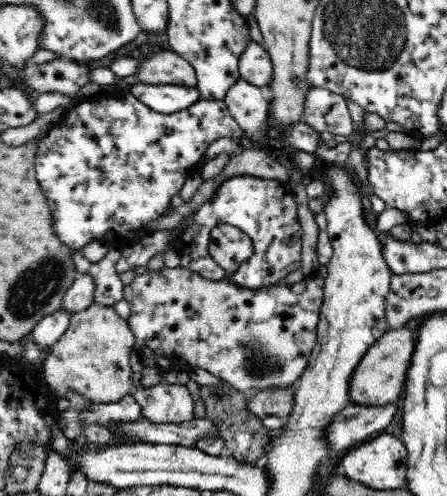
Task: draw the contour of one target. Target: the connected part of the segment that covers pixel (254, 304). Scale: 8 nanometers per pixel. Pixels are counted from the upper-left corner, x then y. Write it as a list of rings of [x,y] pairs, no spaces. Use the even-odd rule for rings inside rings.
[[[165,267],[137,275],[133,282],[124,286],[124,299],[131,305],[128,323],[135,335],[134,349],[143,364],[141,387],[149,388],[163,382],[169,371],[182,369],[188,374],[203,369],[245,392],[253,387],[259,390],[288,387],[303,375],[317,344],[324,280],[313,275],[290,285],[251,289],[241,288],[228,279],[209,280],[189,268]]]

